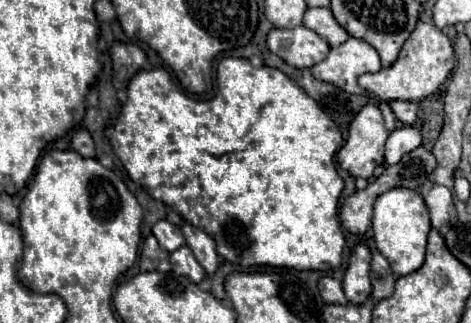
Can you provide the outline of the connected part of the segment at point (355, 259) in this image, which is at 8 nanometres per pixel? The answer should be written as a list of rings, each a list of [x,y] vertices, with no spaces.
[[[358,245],[350,257],[350,265],[346,269],[342,287],[348,295],[350,303],[364,303],[370,297],[370,249],[368,245]]]

